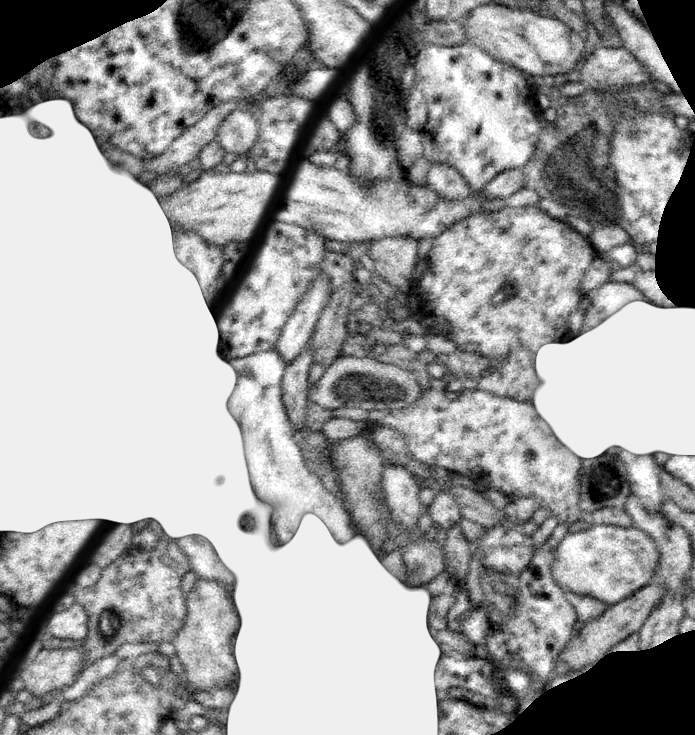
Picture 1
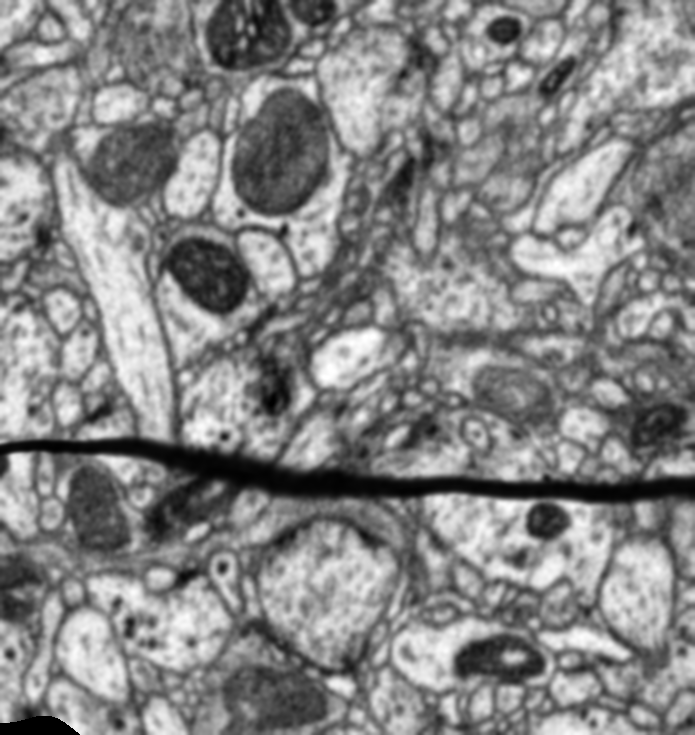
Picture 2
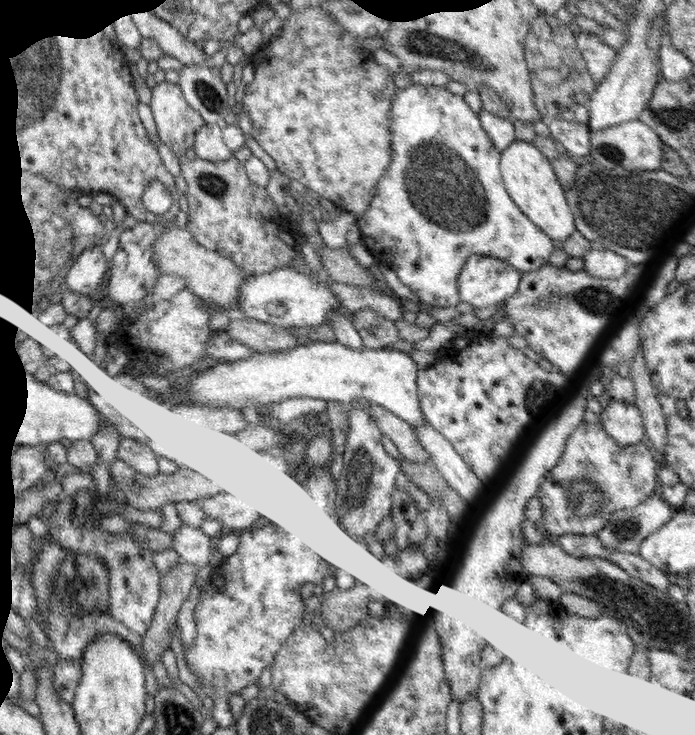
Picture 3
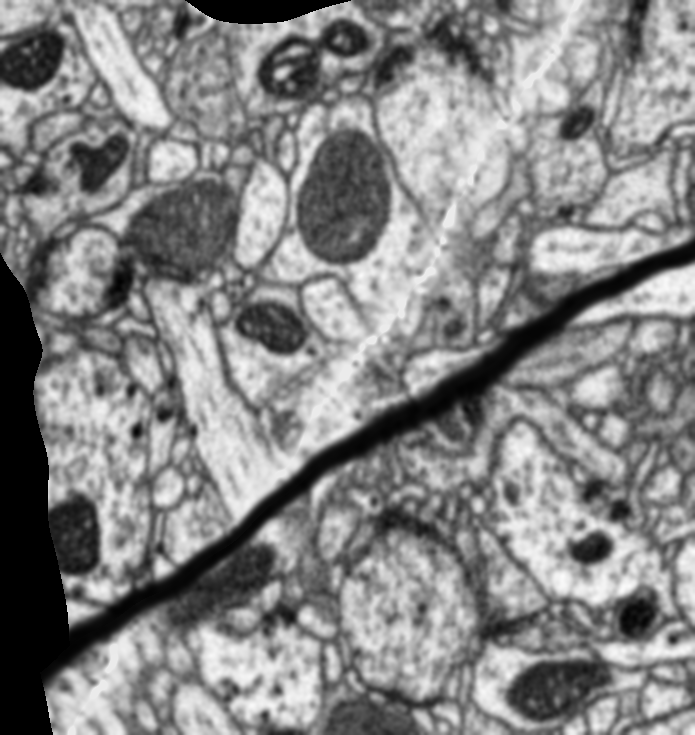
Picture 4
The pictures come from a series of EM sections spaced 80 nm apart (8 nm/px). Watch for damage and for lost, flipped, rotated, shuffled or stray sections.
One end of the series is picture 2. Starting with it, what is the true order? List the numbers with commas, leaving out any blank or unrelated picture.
2, 4, 1, 3

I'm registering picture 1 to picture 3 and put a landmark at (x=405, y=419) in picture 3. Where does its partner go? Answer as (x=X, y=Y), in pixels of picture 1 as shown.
(x=284, y=358)

